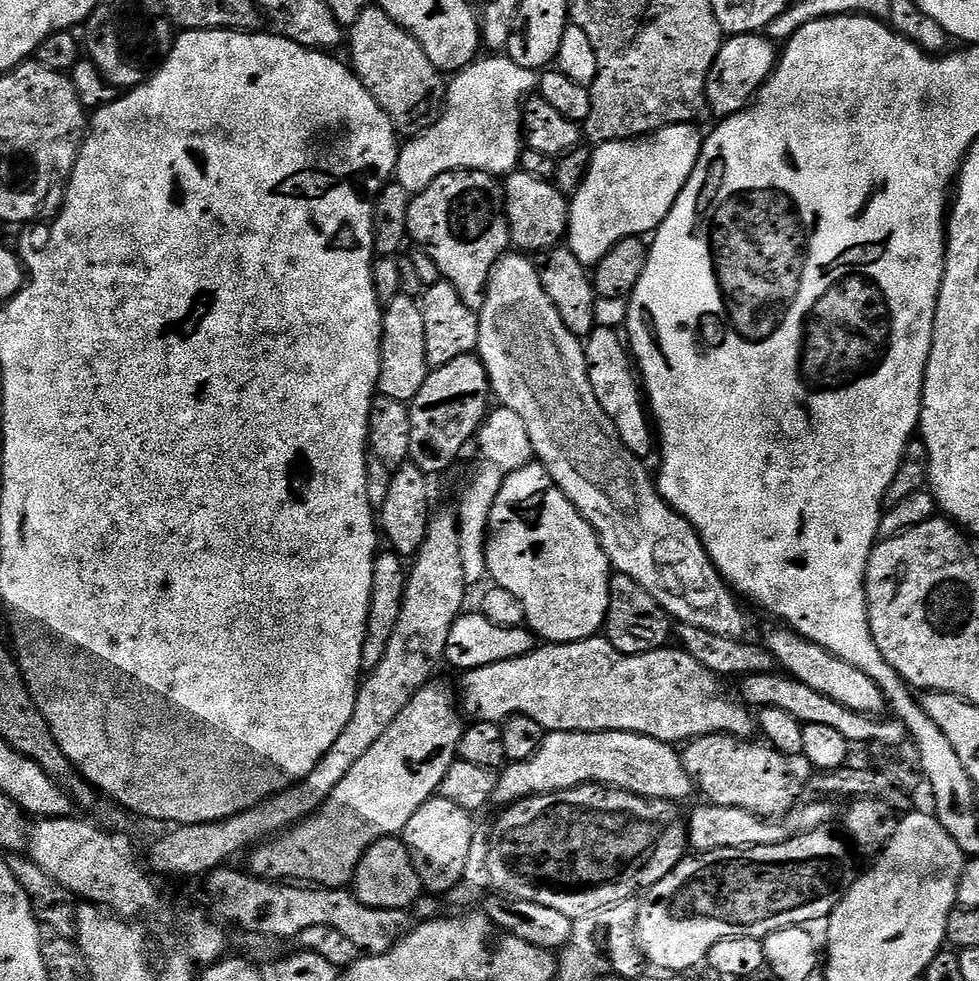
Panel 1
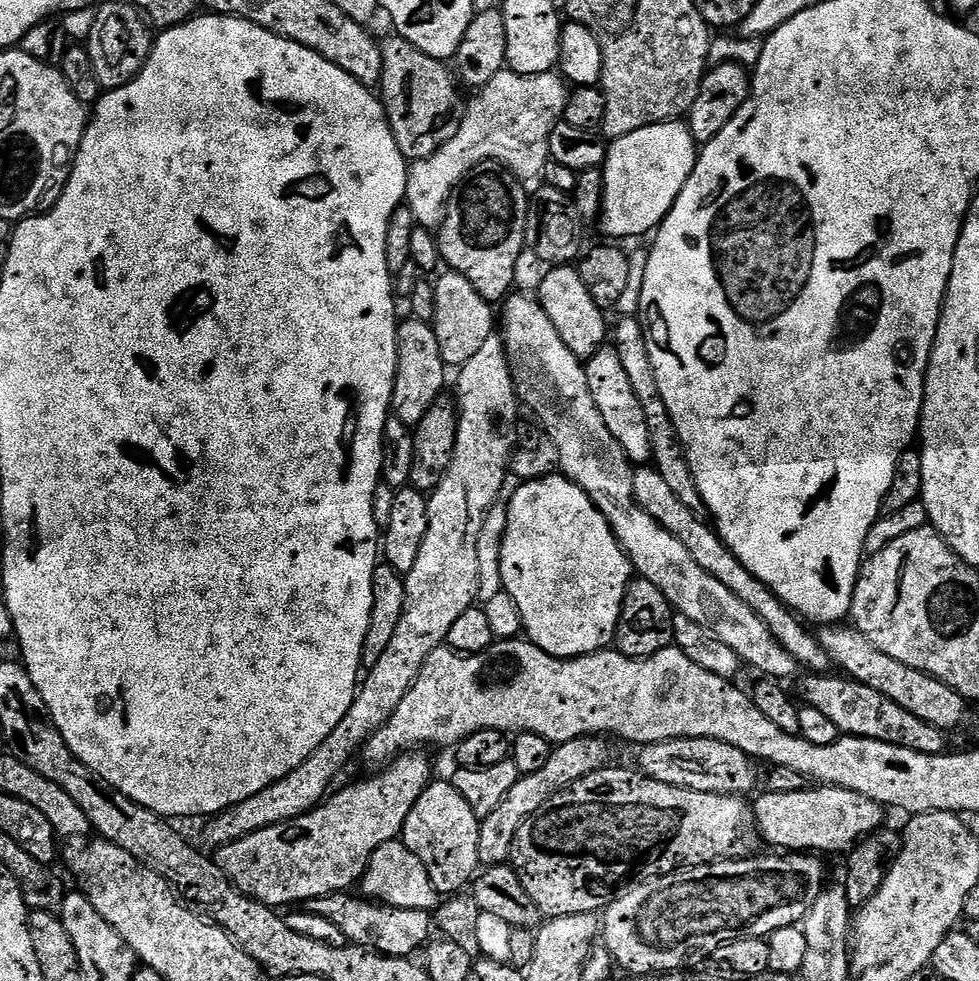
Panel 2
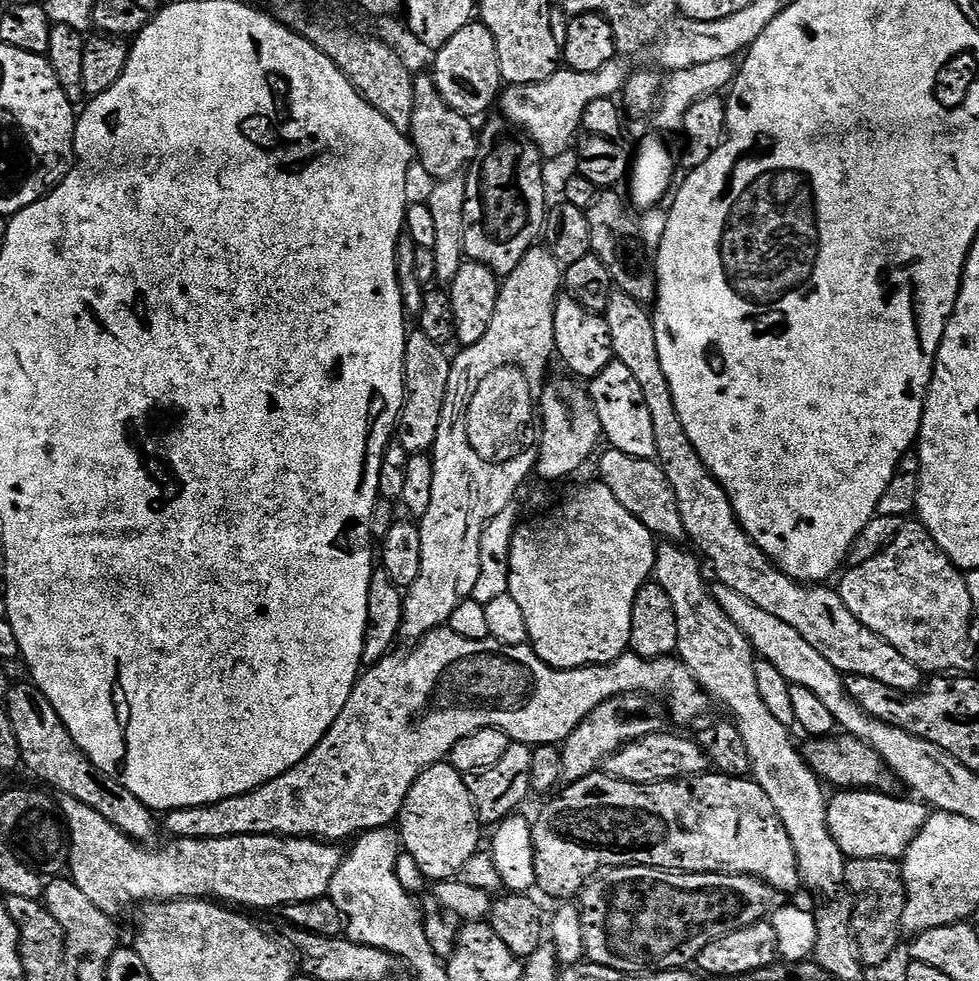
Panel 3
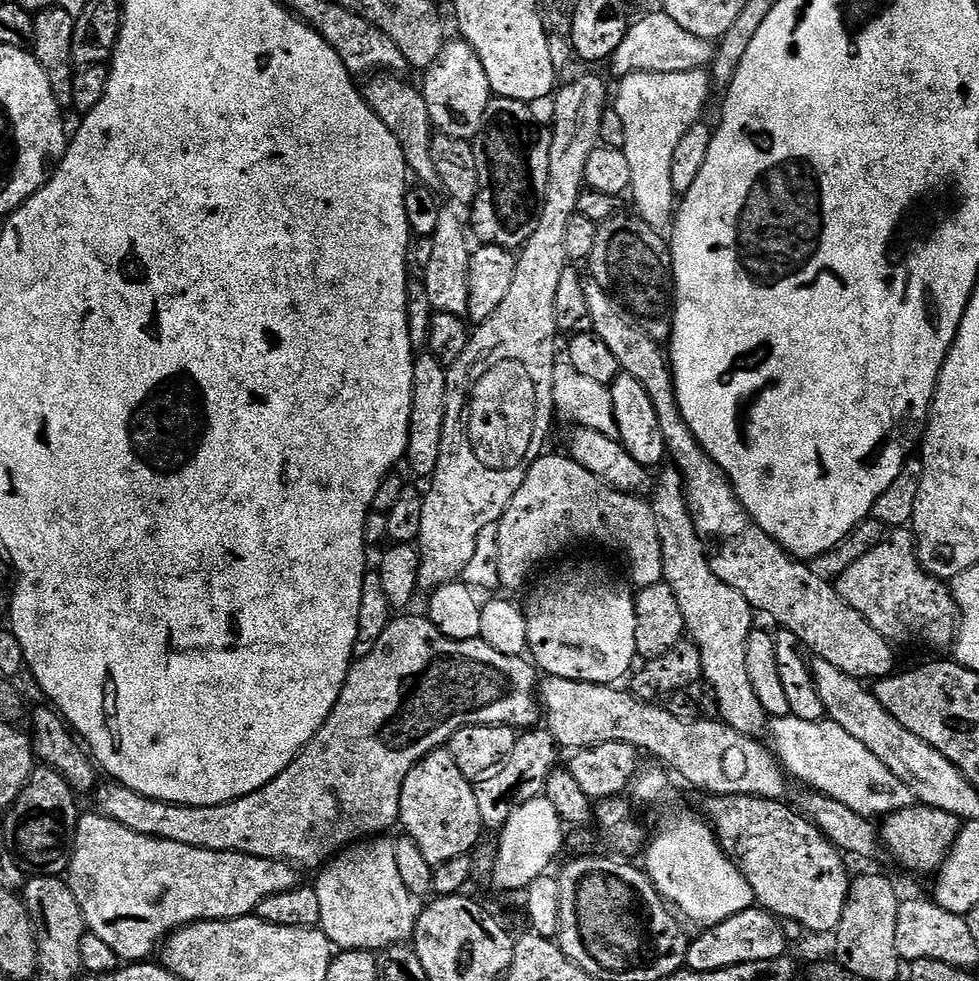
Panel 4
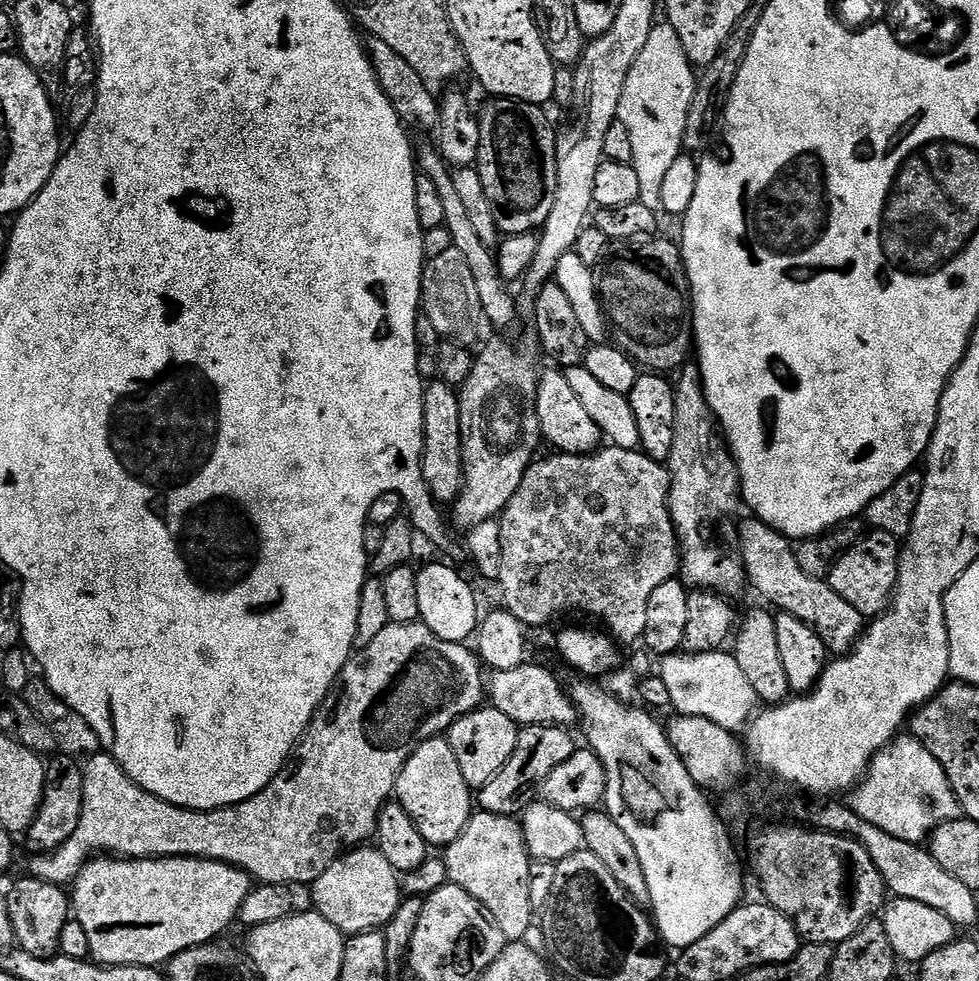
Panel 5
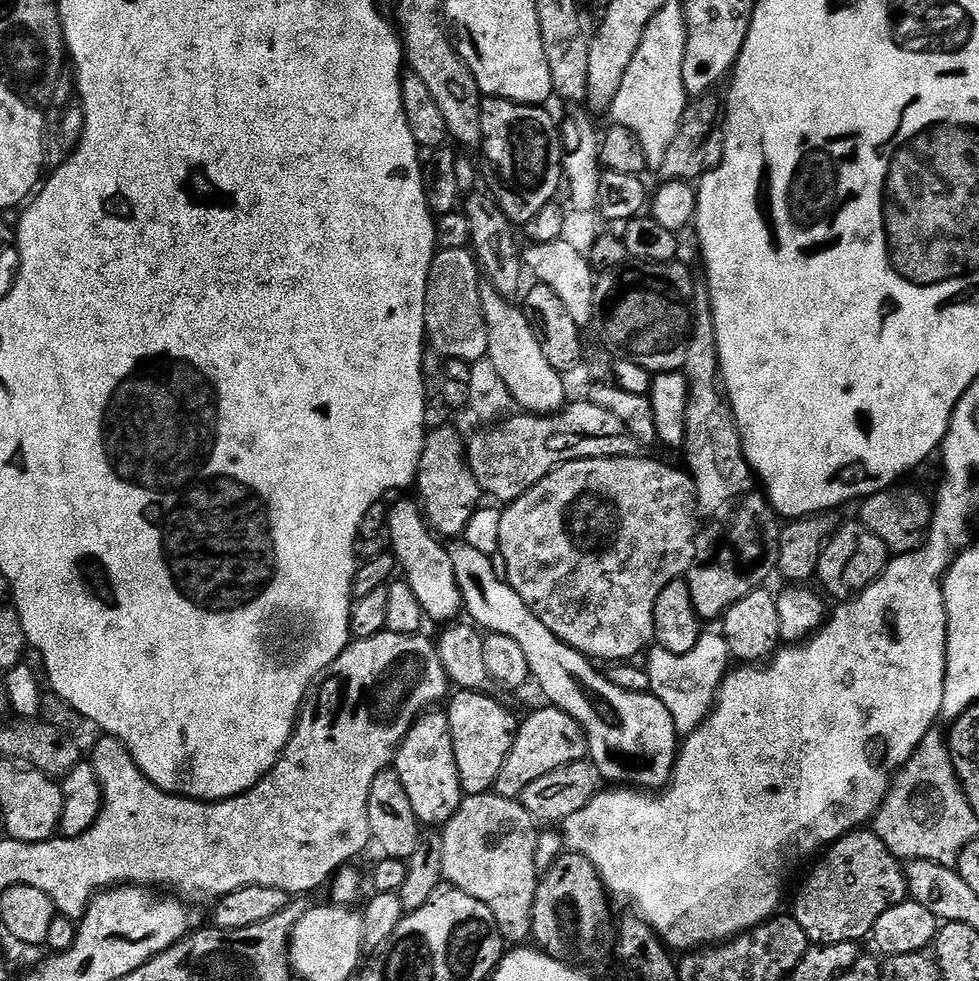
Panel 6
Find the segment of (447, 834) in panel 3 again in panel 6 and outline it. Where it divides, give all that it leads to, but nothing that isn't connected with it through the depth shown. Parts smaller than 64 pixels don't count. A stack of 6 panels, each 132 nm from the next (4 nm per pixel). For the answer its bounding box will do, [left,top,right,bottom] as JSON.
[394,710,465,826]

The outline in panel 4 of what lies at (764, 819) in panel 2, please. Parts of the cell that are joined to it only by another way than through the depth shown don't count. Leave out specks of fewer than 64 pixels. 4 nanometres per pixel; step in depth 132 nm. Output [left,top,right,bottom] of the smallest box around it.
[878,806,961,874]

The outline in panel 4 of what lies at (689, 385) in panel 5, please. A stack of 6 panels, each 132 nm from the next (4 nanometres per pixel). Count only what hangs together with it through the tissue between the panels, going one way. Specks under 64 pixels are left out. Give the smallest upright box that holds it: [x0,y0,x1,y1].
[650,466,766,737]

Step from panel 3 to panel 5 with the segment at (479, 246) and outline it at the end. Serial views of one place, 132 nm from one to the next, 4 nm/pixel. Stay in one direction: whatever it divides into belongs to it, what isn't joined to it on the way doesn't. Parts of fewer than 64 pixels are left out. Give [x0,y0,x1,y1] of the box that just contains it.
[475,98,557,237]

